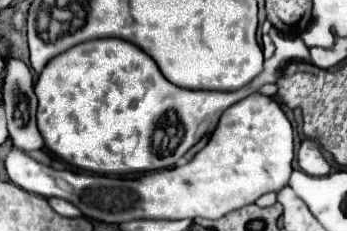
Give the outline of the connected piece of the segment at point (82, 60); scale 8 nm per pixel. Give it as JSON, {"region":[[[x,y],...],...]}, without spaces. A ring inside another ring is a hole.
{"region":[[[277,28],[269,30],[269,36],[275,44],[275,54],[265,60],[263,72],[253,78],[247,86],[235,92],[207,92],[207,90],[185,90],[171,84],[157,68],[157,64],[141,52],[131,42],[121,38],[101,38],[89,40],[83,44],[73,46],[69,52],[55,56],[39,74],[35,82],[35,92],[39,98],[37,108],[37,126],[41,136],[45,138],[45,148],[65,160],[67,164],[93,172],[93,174],[135,174],[135,172],[151,172],[173,168],[175,162],[197,142],[197,128],[207,118],[207,132],[215,130],[219,116],[235,102],[245,98],[247,94],[257,92],[267,82],[277,82],[283,76],[283,70],[289,62],[311,62],[309,48],[305,48],[303,40],[295,34],[279,32]],[[159,118],[161,118],[161,142],[155,142],[159,136]],[[153,154],[153,162],[151,162]]]}

